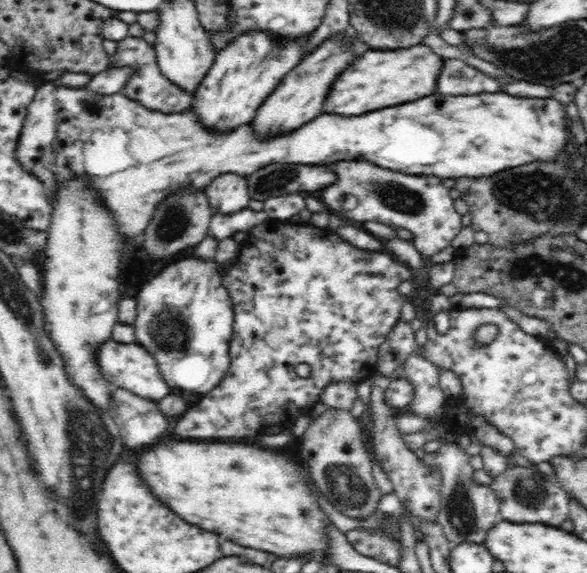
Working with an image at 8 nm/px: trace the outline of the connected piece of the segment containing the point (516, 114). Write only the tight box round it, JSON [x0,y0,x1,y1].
[16,81,569,245]

